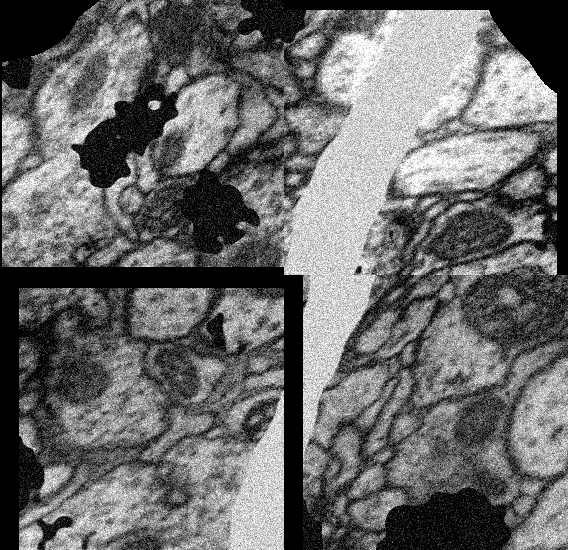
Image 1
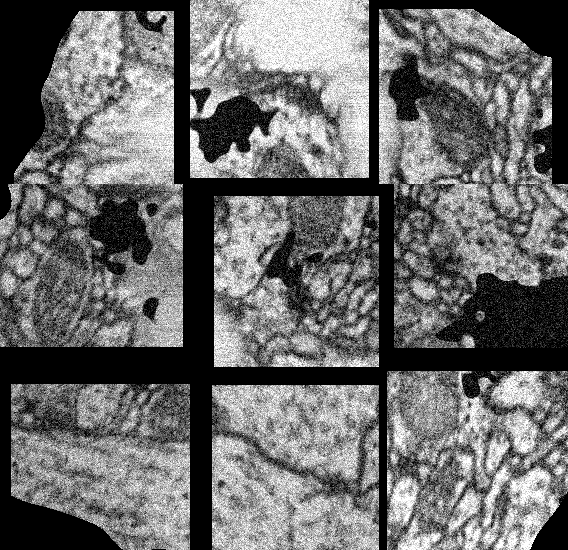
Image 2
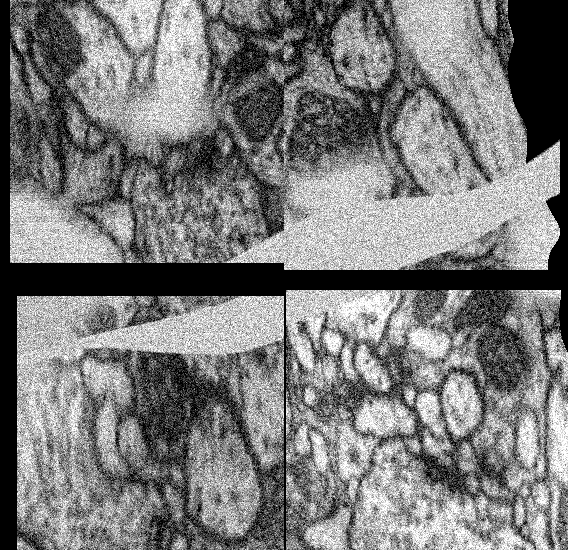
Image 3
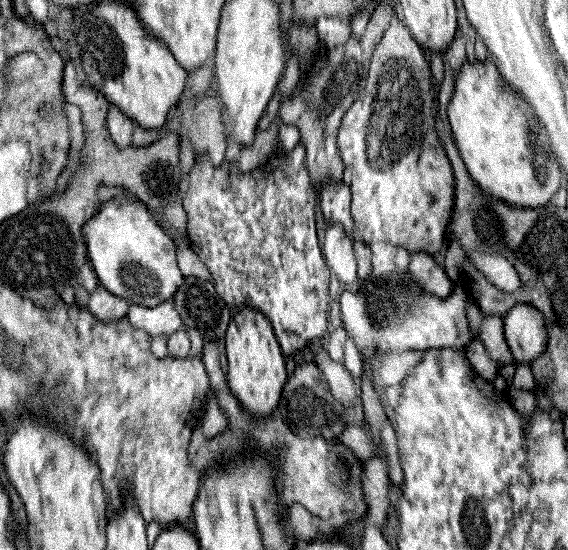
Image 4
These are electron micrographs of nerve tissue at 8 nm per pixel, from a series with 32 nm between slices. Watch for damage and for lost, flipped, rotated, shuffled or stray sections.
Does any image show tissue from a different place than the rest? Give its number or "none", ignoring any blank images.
2

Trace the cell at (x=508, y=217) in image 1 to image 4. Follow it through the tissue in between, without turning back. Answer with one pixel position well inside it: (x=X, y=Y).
(x=319, y=108)

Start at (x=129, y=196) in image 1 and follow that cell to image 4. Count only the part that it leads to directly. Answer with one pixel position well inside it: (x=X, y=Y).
(x=180, y=347)

